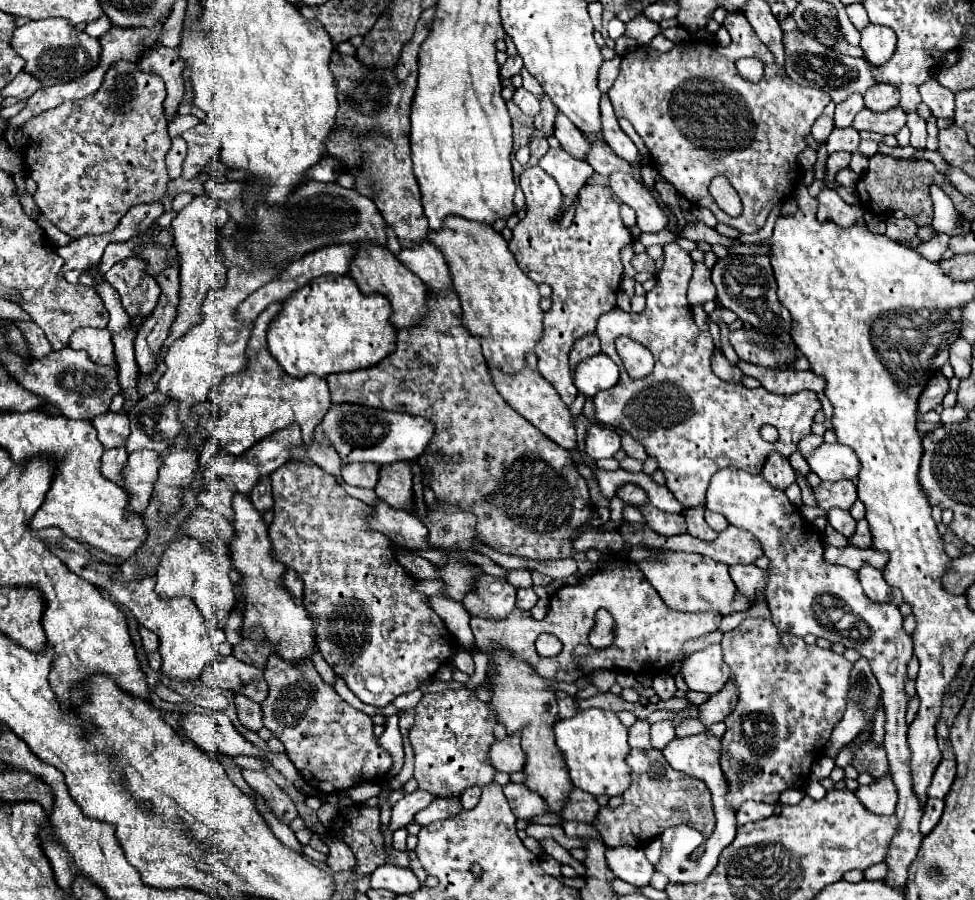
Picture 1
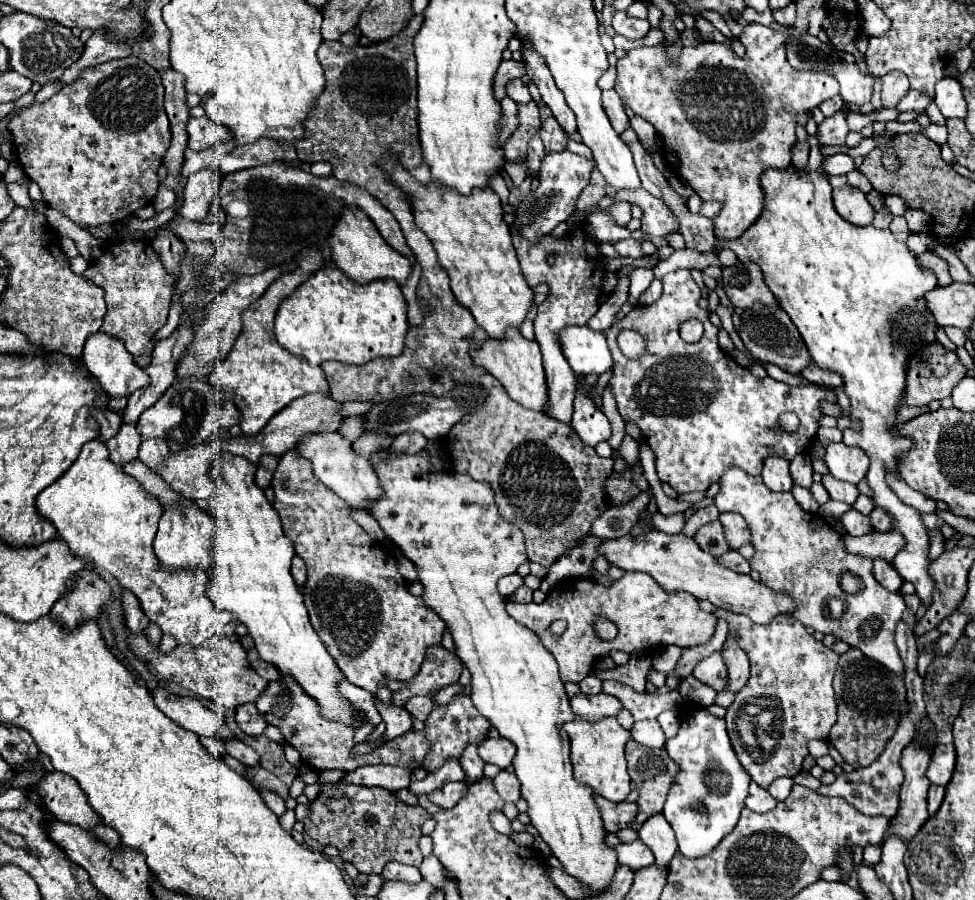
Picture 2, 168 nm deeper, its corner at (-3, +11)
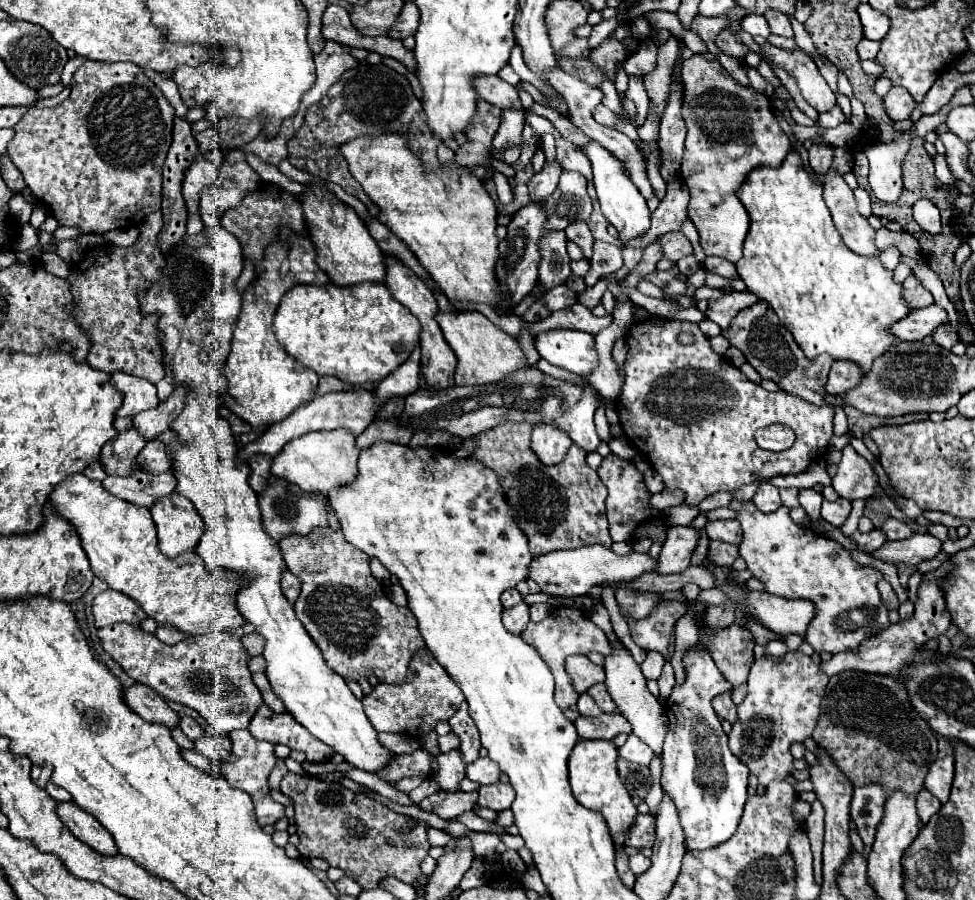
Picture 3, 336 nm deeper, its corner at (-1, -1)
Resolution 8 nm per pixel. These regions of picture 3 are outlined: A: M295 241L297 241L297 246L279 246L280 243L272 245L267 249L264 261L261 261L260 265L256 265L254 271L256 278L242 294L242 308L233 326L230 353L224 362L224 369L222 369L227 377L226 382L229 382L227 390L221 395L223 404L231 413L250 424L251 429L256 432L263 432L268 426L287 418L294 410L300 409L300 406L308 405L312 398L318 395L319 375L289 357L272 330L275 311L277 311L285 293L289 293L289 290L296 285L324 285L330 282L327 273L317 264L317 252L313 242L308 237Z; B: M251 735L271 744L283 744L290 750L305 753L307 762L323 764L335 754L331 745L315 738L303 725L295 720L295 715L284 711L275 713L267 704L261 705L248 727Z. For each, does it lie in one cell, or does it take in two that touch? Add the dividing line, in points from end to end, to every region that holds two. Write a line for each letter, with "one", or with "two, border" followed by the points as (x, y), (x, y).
A: one
B: one

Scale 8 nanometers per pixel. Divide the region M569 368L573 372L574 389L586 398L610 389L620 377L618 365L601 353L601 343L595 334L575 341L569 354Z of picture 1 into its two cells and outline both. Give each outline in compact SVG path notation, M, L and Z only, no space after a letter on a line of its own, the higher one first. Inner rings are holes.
M595 334L583 337L583 339L578 339L575 341L575 345L572 346L569 354L569 368L571 372L574 372L576 366L588 359L594 357L601 352L601 343L598 340L598 336Z
M604 353L584 359L573 372L574 389L587 397L595 397L600 391L618 383L620 369Z

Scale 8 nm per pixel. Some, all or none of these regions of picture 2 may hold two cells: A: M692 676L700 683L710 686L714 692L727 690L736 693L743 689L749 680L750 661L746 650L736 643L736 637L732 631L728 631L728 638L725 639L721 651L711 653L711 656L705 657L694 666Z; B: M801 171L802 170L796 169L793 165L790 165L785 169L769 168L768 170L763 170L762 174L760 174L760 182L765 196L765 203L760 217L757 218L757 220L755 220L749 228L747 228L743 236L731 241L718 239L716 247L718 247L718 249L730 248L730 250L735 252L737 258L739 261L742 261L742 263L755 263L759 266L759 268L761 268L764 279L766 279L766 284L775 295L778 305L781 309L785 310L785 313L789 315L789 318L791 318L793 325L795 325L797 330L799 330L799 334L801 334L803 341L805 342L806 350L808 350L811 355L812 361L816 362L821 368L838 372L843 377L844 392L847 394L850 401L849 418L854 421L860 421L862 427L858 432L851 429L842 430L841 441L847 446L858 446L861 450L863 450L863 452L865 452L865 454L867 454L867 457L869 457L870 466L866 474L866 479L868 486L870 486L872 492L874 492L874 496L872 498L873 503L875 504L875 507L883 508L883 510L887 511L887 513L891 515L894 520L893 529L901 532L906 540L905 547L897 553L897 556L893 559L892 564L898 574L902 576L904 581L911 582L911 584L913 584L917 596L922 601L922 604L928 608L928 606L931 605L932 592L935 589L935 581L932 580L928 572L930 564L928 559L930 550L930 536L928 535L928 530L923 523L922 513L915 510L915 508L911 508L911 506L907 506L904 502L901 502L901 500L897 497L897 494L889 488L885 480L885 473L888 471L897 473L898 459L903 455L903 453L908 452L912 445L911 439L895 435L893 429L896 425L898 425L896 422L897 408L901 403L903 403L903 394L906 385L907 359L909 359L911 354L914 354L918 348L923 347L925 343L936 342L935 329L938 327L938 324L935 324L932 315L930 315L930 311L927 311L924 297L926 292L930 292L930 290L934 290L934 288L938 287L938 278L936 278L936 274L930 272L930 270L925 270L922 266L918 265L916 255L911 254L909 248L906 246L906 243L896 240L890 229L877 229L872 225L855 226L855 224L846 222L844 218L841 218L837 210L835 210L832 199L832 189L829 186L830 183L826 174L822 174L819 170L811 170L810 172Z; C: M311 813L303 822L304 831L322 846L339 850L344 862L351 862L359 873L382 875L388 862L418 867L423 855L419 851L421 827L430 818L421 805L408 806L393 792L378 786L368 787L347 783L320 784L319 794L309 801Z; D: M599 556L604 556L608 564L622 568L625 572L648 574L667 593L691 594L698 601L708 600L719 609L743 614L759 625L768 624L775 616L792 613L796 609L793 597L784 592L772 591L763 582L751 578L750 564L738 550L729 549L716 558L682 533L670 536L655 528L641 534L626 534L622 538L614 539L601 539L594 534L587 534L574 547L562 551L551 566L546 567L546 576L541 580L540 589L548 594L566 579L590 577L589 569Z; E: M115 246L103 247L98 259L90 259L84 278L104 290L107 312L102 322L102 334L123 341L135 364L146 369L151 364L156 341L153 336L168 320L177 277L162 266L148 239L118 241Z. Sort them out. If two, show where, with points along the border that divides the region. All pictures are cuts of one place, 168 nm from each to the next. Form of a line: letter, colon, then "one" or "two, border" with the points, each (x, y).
A: two, border (721, 651), (722, 662), (727, 668), (726, 689)
B: one
C: one
D: two, border (717, 558), (722, 565), (737, 572), (748, 574)
E: one

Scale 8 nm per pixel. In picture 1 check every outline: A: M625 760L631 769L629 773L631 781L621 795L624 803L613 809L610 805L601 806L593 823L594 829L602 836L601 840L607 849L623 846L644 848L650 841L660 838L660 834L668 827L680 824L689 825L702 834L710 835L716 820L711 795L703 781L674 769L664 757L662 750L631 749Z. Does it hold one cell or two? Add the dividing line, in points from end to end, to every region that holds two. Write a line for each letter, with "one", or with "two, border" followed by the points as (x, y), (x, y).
A: one

